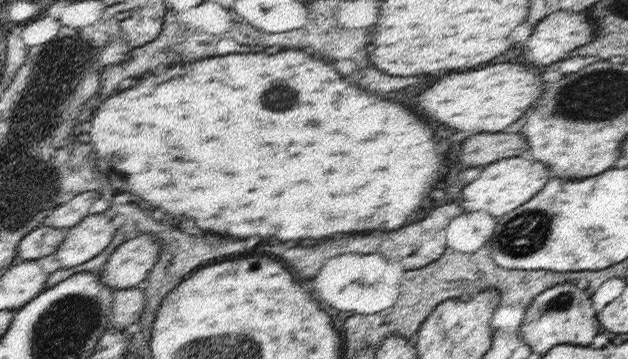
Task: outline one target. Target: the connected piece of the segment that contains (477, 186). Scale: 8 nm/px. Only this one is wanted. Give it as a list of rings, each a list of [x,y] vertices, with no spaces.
[[[528,153],[508,159],[500,159],[498,162],[480,169],[480,177],[466,185],[462,192],[461,206],[465,212],[487,211],[492,217],[502,217],[509,211],[515,210],[523,203],[530,201],[536,193],[543,189],[546,182],[552,177],[548,166],[542,162],[530,159]]]

